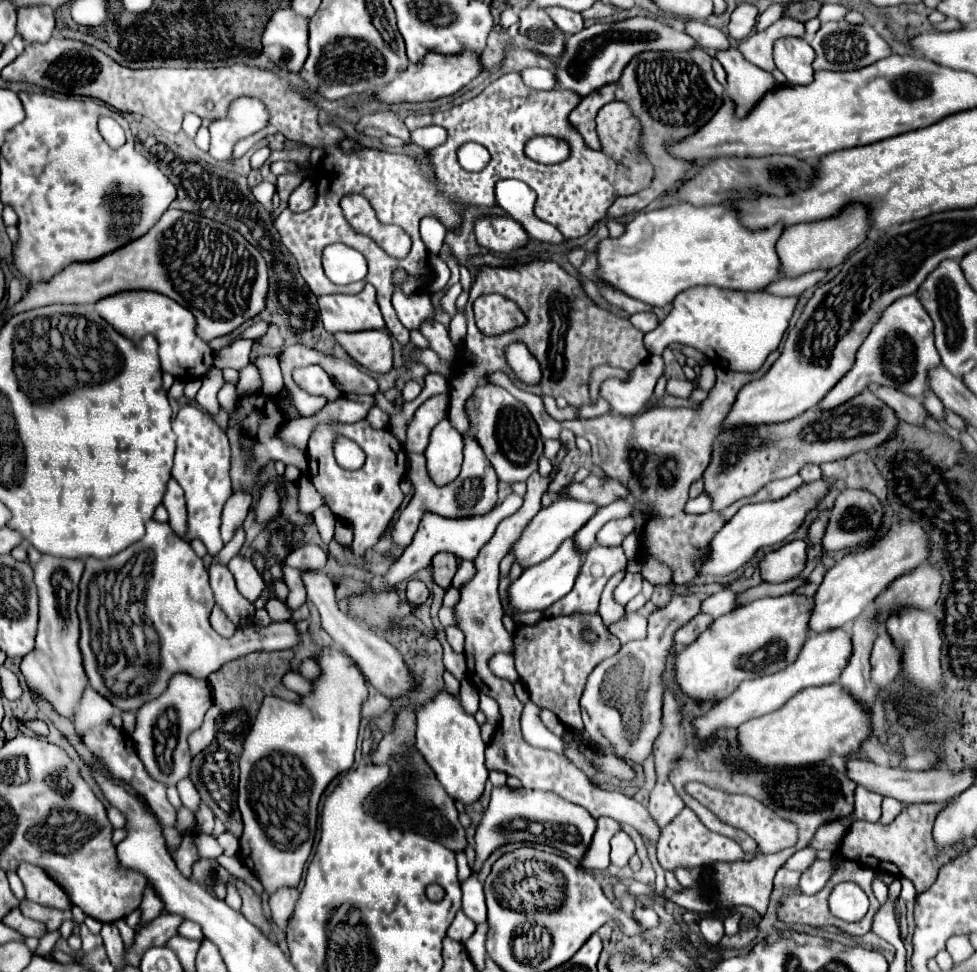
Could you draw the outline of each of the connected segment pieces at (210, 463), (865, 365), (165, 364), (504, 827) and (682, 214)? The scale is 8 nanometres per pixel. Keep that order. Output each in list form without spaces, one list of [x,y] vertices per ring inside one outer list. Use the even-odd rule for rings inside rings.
[[[182,406],[180,412],[176,414],[176,420],[172,420],[172,430],[176,428],[176,454],[174,454],[174,468],[172,468],[172,478],[180,484],[180,488],[186,494],[186,506],[188,506],[188,536],[186,540],[190,542],[192,538],[200,538],[208,554],[218,554],[224,546],[220,538],[220,514],[226,498],[230,496],[232,482],[230,482],[230,444],[226,438],[226,432],[216,424],[216,422],[206,422],[206,412],[196,408],[196,406]]]
[[[916,294],[904,296],[896,302],[892,302],[882,312],[880,320],[872,326],[872,332],[868,334],[868,338],[860,346],[854,366],[824,396],[824,400],[816,406],[816,410],[838,408],[846,400],[852,400],[860,392],[868,390],[868,386],[872,386],[872,384],[896,388],[908,396],[922,400],[926,396],[926,392],[930,392],[928,374],[930,374],[930,370],[934,370],[938,366],[940,366],[940,356],[938,356],[936,346],[934,346],[932,318],[924,310],[924,306]]]
[[[150,290],[118,292],[96,302],[96,312],[100,312],[100,316],[108,320],[108,324],[112,324],[120,334],[128,336],[130,340],[138,340],[136,336],[154,334],[156,340],[160,342],[162,370],[178,380],[188,382],[188,380],[204,378],[214,368],[214,352],[208,346],[208,342],[204,342],[196,334],[198,324],[192,312],[188,312],[184,306],[180,306],[178,302],[174,302],[164,294]]]
[[[500,786],[492,790],[490,806],[486,808],[482,822],[476,828],[476,870],[490,856],[490,852],[506,842],[538,842],[552,846],[576,860],[582,860],[592,844],[596,832],[596,820],[578,804],[564,802],[552,792],[508,788]]]
[[[680,204],[672,208],[660,208],[652,212],[636,214],[628,224],[622,236],[606,238],[596,248],[598,268],[596,276],[614,290],[646,302],[650,306],[666,306],[670,304],[680,292],[694,288],[694,286],[718,286],[724,290],[760,290],[764,284],[770,284],[778,278],[778,256],[774,244],[782,232],[782,226],[748,232],[738,220],[730,204],[718,206],[692,206]]]

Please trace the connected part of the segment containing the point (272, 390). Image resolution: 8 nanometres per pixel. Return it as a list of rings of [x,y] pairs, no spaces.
[[[260,356],[254,360],[260,368],[264,386],[262,386],[262,394],[264,396],[276,396],[276,392],[280,392],[282,388],[282,372],[278,366],[278,360],[274,356]]]

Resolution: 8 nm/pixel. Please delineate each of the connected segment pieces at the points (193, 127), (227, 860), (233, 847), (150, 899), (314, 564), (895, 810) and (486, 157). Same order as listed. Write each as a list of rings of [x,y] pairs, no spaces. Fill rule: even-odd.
[[[188,112],[186,116],[184,116],[184,124],[182,124],[182,130],[190,136],[190,138],[194,138],[196,136],[196,132],[198,132],[198,128],[200,128],[200,124],[202,124],[202,118],[198,116],[198,114],[192,114],[192,112]]]
[[[222,856],[222,858],[218,858],[218,862],[230,872],[230,874],[234,874],[236,878],[240,878],[240,880],[244,880],[248,886],[252,886],[252,890],[258,894],[258,896],[262,896],[262,892],[264,892],[264,888],[262,888],[262,884],[258,882],[258,878],[238,860],[238,858],[232,858],[232,856]]]
[[[222,832],[216,840],[228,854],[236,854],[238,852],[238,838],[232,832]]]
[[[146,886],[146,892],[144,892],[142,904],[140,904],[142,918],[156,918],[156,916],[160,916],[162,908],[164,908],[164,906],[162,906],[160,898],[156,896],[156,892],[152,892],[152,888],[148,888],[148,886]]]
[[[302,542],[294,552],[288,556],[288,566],[300,568],[300,572],[322,572],[326,566],[326,554],[316,544]]]
[[[884,798],[882,800],[882,816],[880,816],[880,824],[890,824],[902,810],[902,804],[898,800],[892,800],[892,798]]]
[[[472,144],[472,146],[462,146],[460,148],[460,154],[458,154],[458,160],[460,160],[460,166],[464,170],[470,170],[470,172],[480,172],[488,166],[490,162],[490,152],[480,146],[480,144]]]

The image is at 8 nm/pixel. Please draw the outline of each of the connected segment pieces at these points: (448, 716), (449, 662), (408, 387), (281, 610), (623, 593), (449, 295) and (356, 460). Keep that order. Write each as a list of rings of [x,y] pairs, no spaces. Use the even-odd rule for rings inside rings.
[[[440,692],[436,700],[424,704],[416,712],[416,748],[434,770],[442,788],[456,802],[464,806],[478,802],[484,792],[484,782],[488,778],[488,770],[484,764],[486,744],[480,738],[480,726],[472,714],[466,714],[460,706],[460,700],[448,696],[448,692]]]
[[[437,630],[436,631],[436,637],[438,640],[440,640],[442,647],[443,647],[443,664],[447,671],[452,673],[455,678],[458,680],[462,680],[468,676],[467,666],[466,666],[466,660],[465,656],[462,653],[456,654],[452,648],[450,648],[450,645],[448,642],[446,642],[446,636],[444,631]]]
[[[408,380],[408,382],[404,384],[404,390],[402,390],[406,402],[412,402],[414,398],[418,398],[420,392],[422,392],[422,386],[420,386],[418,382],[414,382],[414,380]]]
[[[270,598],[266,602],[266,612],[268,616],[274,620],[274,622],[284,622],[284,620],[290,620],[290,610],[284,606],[284,602],[276,600],[276,598]]]
[[[626,572],[624,580],[614,588],[614,600],[622,606],[626,606],[642,588],[642,574],[632,574],[632,572]]]
[[[460,284],[450,286],[450,288],[444,292],[444,296],[440,298],[440,310],[446,312],[448,316],[454,316],[454,314],[456,314],[456,298],[460,296],[460,292],[462,292],[462,286],[460,286]]]
[[[348,438],[336,440],[334,456],[336,456],[336,462],[342,468],[348,468],[348,470],[356,470],[356,468],[360,468],[364,464],[362,448],[358,444],[354,444],[352,440],[348,440]]]

